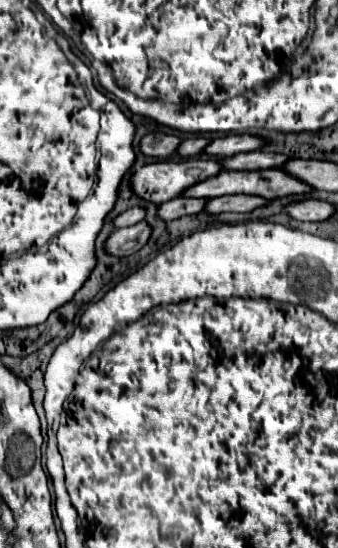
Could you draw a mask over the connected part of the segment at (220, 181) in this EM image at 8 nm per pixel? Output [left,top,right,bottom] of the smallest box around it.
[184,168,312,200]

